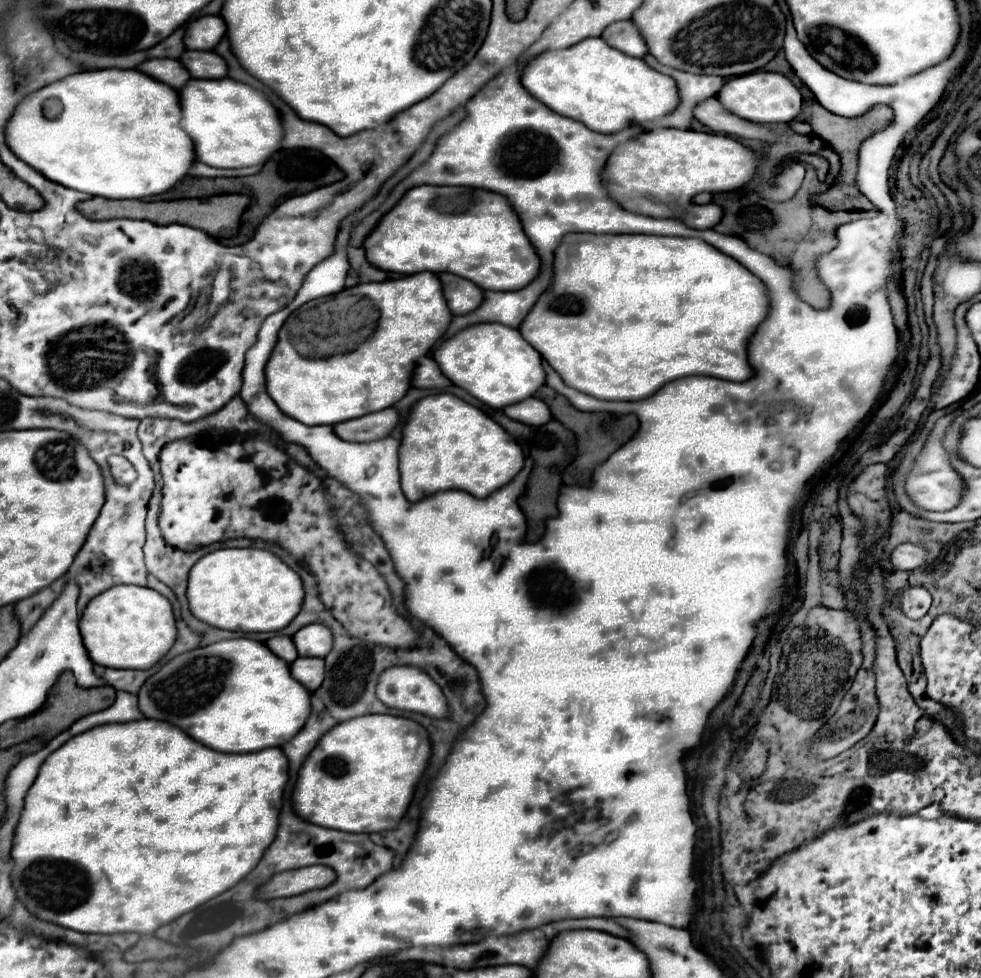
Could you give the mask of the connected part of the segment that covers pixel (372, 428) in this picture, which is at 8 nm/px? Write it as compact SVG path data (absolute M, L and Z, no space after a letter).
M386 408L368 416L360 416L356 420L346 420L334 424L334 432L348 442L370 442L386 438L392 428L398 424L398 412L394 408Z

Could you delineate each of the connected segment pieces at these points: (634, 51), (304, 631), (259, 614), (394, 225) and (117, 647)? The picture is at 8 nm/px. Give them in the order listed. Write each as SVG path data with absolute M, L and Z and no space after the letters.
M622 20L616 24L610 24L604 32L602 38L610 44L616 46L620 52L628 54L628 56L636 56L642 58L644 54L648 54L646 42L640 36L640 32L636 30L636 26L630 20Z
M308 624L292 636L292 642L298 650L298 656L324 658L332 648L332 632L322 624Z
M222 548L192 566L186 598L190 612L210 626L240 628L240 632L278 632L300 612L304 588L300 576L268 550Z
M416 186L412 190L406 192L406 196L400 198L400 204L396 204L390 212L384 214L384 218L380 220L380 224L376 224L376 228L368 234L368 238L364 240L364 250L366 250L366 260L386 272L396 272L396 274L416 274L416 272L452 272L456 276L462 276L466 280L472 280L474 284L478 284L482 290L520 290L526 284L532 282L532 278L536 278L538 268L540 268L540 260L532 248L532 244L528 242L522 224L516 216L516 212L512 210L512 206L508 204L508 200L504 200L504 196L496 194L496 192L488 192L488 190L476 190L476 188L462 188L462 186Z
M112 586L88 602L80 616L80 634L94 664L108 668L146 670L152 668L174 644L176 620L170 602L156 590L146 586Z

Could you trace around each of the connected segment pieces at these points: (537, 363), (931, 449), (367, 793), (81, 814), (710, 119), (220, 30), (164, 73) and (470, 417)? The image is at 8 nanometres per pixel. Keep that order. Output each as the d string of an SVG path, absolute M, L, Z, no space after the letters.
M486 322L468 326L444 340L434 350L432 358L440 364L440 370L450 382L496 410L530 398L544 384L540 354L520 336L516 328L504 328L504 324Z
M950 412L950 414L936 420L922 452L914 460L914 466L912 466L912 470L906 478L906 494L912 500L912 504L916 504L918 508L924 508L924 510L950 510L960 502L960 498L964 494L964 482L954 472L954 468L948 464L948 454L940 444L942 436L944 436L944 430L952 422L954 416L956 416L956 412Z
M368 714L356 720L346 720L330 728L298 770L298 780L292 792L294 812L312 824L342 832L382 832L394 828L406 814L412 802L412 790L422 778L430 758L428 732L414 720L390 714Z
M150 718L124 724L104 724L88 732L82 732L48 756L48 760L40 766L38 778L34 780L34 784L26 794L24 812L20 814L20 824L16 826L16 836L12 840L12 850L10 850L10 856L14 860L12 888L16 888L16 898L36 918L76 932L152 934L156 928L180 918L184 912L190 912L192 908L198 908L200 904L226 892L228 888L232 888L232 884L240 882L258 864L262 852L272 844L276 836L282 792L286 782L288 782L288 760L280 748L264 748L260 752L246 752L246 754L224 754L192 740L186 732L182 732L174 724Z
M708 98L696 104L694 118L700 120L704 126L708 126L716 134L754 138L754 140L764 140L764 142L774 142L776 138L776 134L770 128L764 128L760 124L748 122L730 114L726 108L722 108L722 104L716 98Z
M200 16L188 24L184 44L190 50L212 50L224 36L226 24L220 16Z
M170 58L146 60L146 62L138 64L136 70L148 74L154 80L160 80L160 82L172 86L174 90L180 90L188 82L188 78L190 78L186 68L178 60L170 60Z
M430 394L418 400L410 410L408 420L404 422L402 438L404 440L400 442L400 486L410 502L418 502L432 492L452 488L464 490L476 498L486 498L494 490L508 484L508 480L512 480L524 466L524 454L516 440L482 410L456 398L454 394Z

